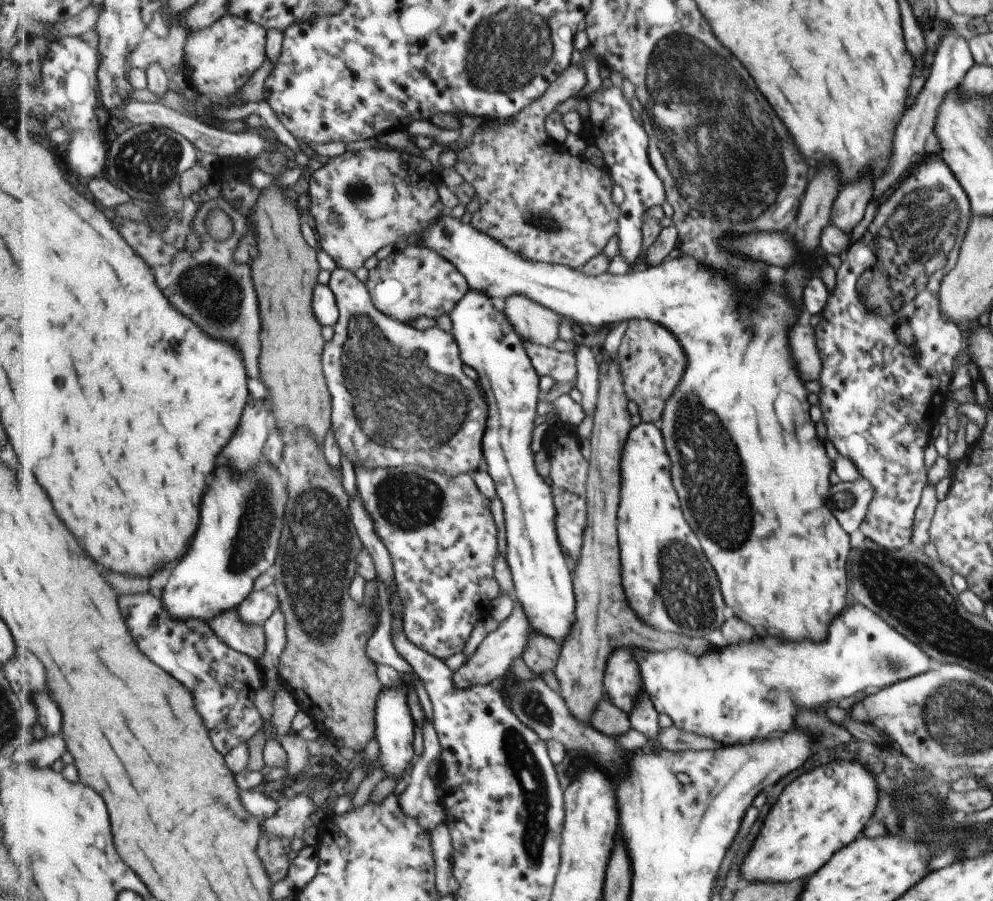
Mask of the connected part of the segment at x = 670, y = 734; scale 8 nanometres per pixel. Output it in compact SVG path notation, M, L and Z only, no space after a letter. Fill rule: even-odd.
M674 724L659 731L658 742L663 749L676 753L682 750L714 750L721 746L718 741L711 740L711 737L685 732Z

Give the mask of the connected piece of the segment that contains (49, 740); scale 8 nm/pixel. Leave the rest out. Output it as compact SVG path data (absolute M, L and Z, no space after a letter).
M40 733L29 748L17 748L10 761L17 764L32 764L37 768L53 767L63 752L67 752L63 736Z

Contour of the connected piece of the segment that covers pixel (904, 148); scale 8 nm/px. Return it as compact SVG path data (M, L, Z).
M944 21L944 23L946 24L946 30L942 31L940 43L936 46L930 66L929 78L923 85L923 90L919 92L915 104L911 108L907 108L907 112L903 112L903 124L899 124L899 136L895 136L895 160L891 160L891 168L887 168L887 176L879 176L875 180L873 198L881 198L883 194L887 194L897 184L897 180L907 172L909 164L925 148L927 136L929 134L932 136L933 134L937 107L943 100L945 93L953 87L957 87L965 73L975 63L965 40L953 31L948 21Z

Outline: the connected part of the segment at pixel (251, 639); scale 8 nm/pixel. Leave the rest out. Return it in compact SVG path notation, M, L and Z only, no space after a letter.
M239 607L232 611L223 611L214 618L210 618L207 623L212 626L214 633L231 648L258 659L261 650L266 646L266 630L263 625L248 625L241 616Z

